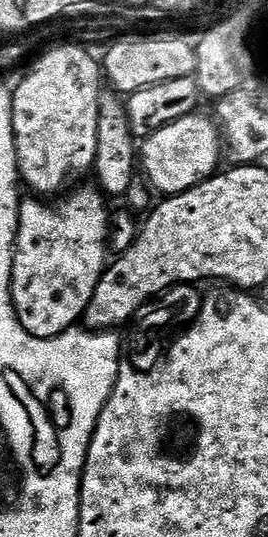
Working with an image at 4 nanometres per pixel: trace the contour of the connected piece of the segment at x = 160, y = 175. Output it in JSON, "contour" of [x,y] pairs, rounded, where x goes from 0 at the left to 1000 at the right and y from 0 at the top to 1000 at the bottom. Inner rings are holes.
{"contour":[[[731,207],[660,222],[616,236],[575,242],[526,263],[526,322],[545,343],[612,369],[657,367],[746,345],[780,330],[806,328],[825,285],[825,240],[799,223],[754,218]]]}

